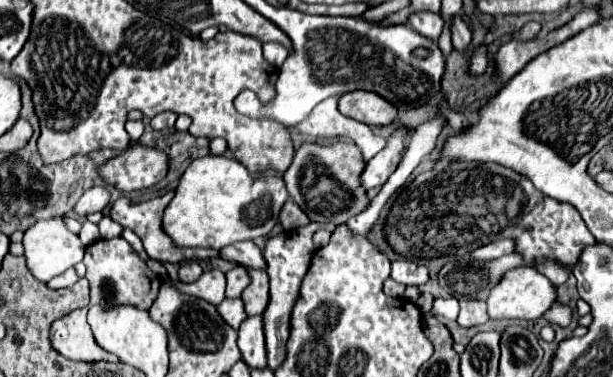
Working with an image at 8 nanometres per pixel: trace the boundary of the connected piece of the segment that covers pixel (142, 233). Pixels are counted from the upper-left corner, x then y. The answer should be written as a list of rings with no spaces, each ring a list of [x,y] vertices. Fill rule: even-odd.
[[[168,192],[164,196],[158,196],[158,198],[140,202],[140,204],[132,204],[128,198],[118,198],[112,204],[110,218],[116,220],[118,224],[122,224],[124,228],[130,228],[144,242],[144,250],[154,260],[160,260],[160,262],[184,262],[184,260],[210,260],[210,258],[220,258],[218,250],[212,250],[212,248],[176,248],[172,244],[172,240],[164,234],[164,230],[162,230],[162,212],[168,206],[168,202],[170,202],[172,196],[174,196],[174,192]]]

